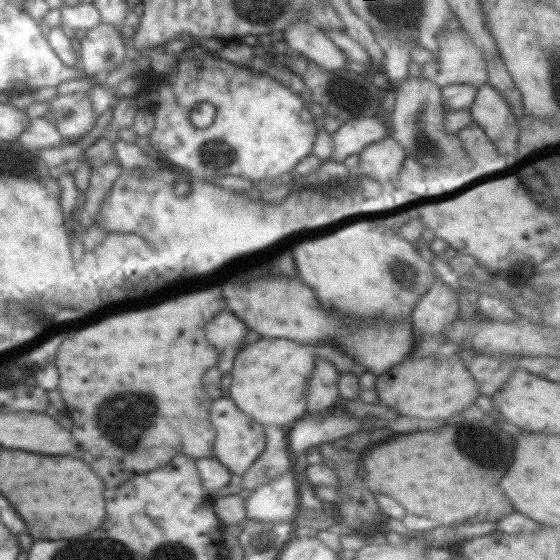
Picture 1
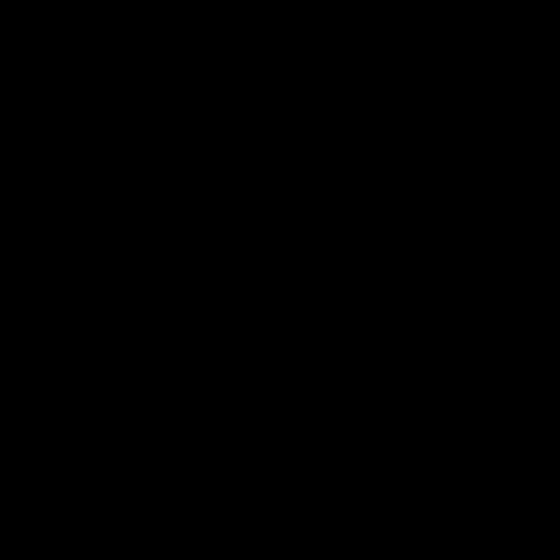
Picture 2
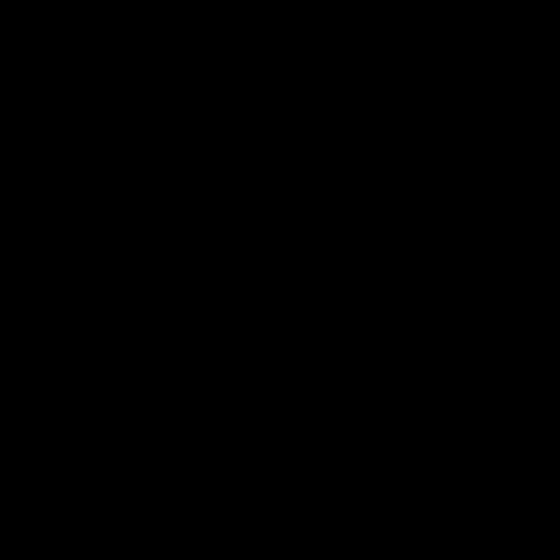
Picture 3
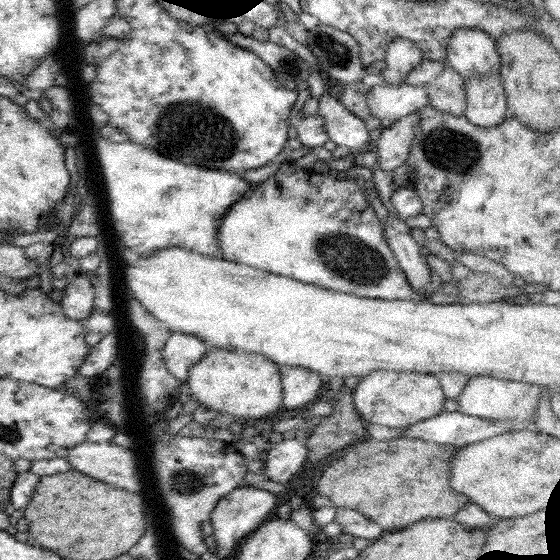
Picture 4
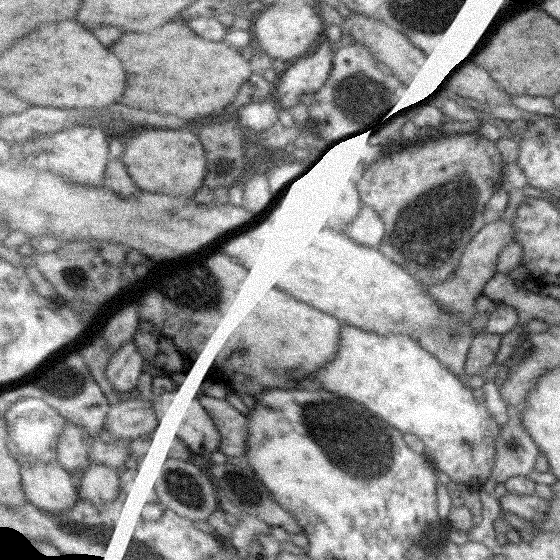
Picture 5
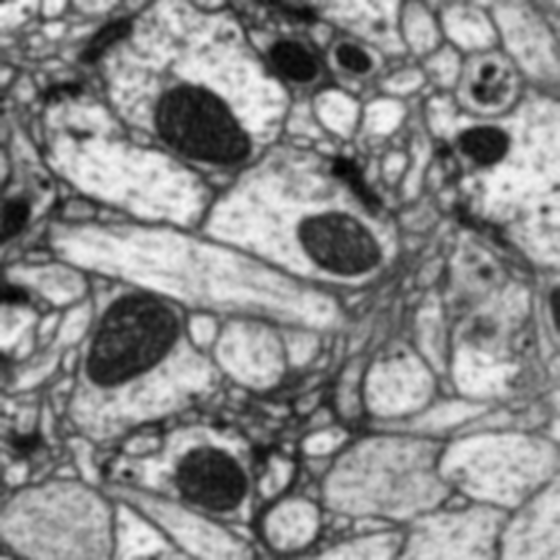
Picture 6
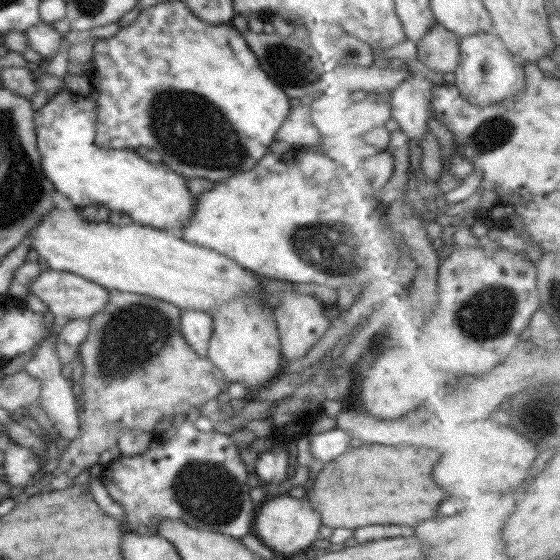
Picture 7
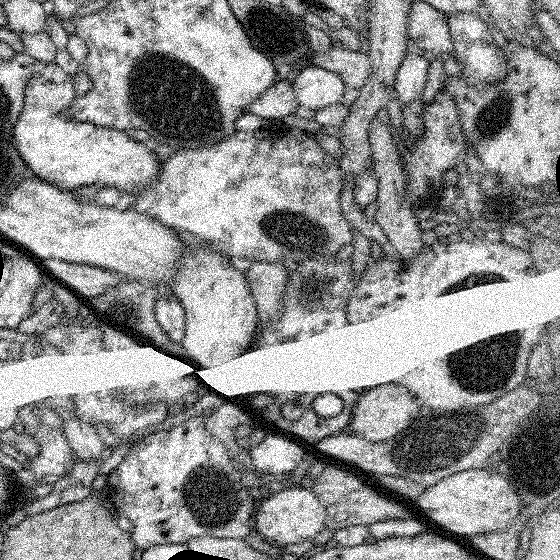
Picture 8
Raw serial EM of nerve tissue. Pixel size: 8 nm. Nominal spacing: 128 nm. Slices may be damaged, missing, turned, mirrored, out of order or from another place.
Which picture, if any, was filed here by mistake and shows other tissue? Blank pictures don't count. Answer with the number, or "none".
none

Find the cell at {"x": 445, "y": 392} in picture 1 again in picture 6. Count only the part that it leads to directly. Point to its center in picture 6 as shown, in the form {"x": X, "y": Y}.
{"x": 399, "y": 383}

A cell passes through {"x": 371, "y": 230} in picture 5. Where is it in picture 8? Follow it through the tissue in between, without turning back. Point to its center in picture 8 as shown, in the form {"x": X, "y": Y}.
{"x": 169, "y": 313}

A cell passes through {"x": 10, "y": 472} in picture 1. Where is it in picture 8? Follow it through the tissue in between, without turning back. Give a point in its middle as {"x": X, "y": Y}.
{"x": 73, "y": 550}

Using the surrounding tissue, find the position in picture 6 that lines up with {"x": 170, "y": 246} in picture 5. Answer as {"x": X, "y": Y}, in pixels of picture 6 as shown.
{"x": 399, "y": 316}

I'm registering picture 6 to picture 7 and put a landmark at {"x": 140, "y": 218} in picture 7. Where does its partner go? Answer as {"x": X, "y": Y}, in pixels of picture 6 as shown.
{"x": 138, "y": 210}

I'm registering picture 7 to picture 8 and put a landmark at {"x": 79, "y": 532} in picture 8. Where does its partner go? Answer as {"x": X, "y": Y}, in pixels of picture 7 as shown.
{"x": 69, "y": 522}

